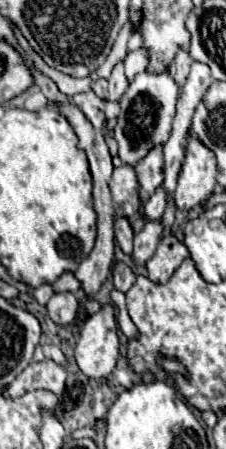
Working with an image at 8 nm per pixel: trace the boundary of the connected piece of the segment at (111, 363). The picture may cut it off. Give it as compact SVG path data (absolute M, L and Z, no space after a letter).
M110 304L84 320L76 344L78 368L90 378L108 376L118 360L116 316Z

